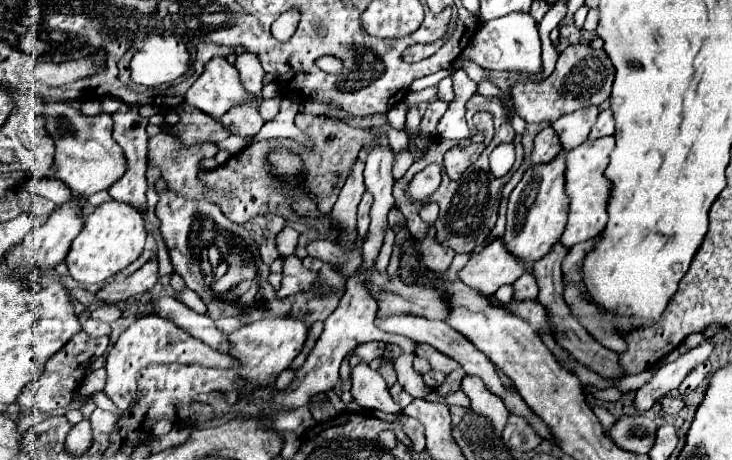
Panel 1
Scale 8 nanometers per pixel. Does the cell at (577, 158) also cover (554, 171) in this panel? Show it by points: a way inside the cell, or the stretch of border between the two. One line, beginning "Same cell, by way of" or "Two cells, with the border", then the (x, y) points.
Two cells, with the border (559, 242), (560, 237), (562, 236), (562, 233), (564, 232), (566, 226), (569, 205), (569, 199), (566, 195), (564, 187), (565, 158), (567, 152)

